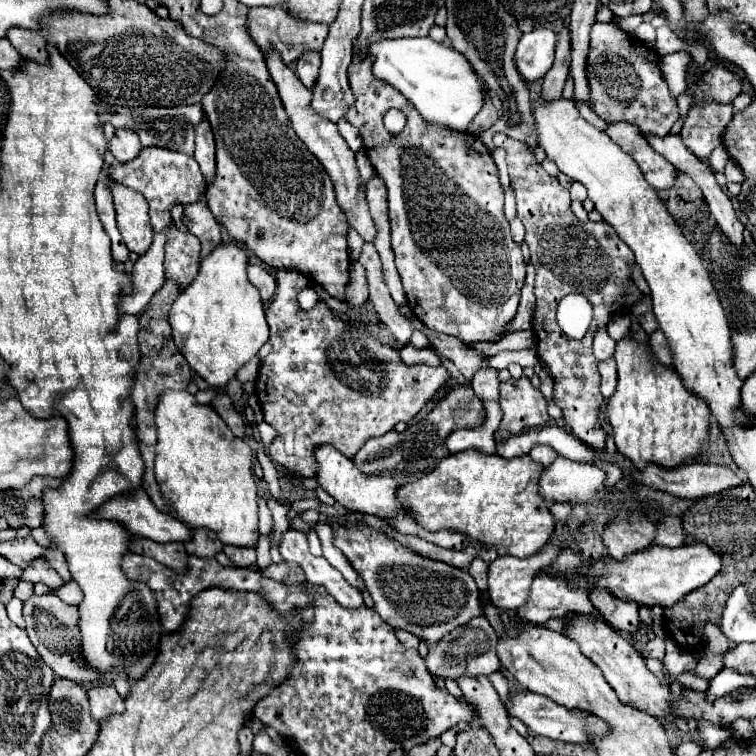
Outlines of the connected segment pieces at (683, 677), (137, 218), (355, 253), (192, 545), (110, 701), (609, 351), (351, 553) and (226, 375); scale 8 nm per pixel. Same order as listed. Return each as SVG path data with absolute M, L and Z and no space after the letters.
M683 672L683 674L679 674L679 676L677 676L677 682L679 682L681 686L687 686L687 688L697 690L697 692L705 692L705 690L709 688L709 680L701 678L701 676L695 674L695 672Z
M111 182L109 186L111 186L109 190L113 194L113 204L117 210L117 226L123 236L123 242L129 248L129 252L141 256L147 252L147 248L153 242L153 230L147 214L149 210L147 200L139 192L123 184Z
M351 228L349 230L349 258L351 260L357 260L361 256L361 250L363 250L363 238Z
M191 528L191 540L193 542L185 542L185 550L201 558L213 558L223 548L219 538L207 528Z
M93 686L89 692L89 702L91 702L91 714L101 722L109 714L121 714L125 712L125 702L117 694L113 686Z
M599 328L595 332L595 340L593 340L593 354L597 360L607 360L613 356L615 352L615 340L607 334L607 328Z
M327 518L327 522L331 522L333 534L335 534L333 544L345 554L345 558L351 562L355 572L361 576L367 592L373 598L377 614L391 628L399 626L399 628L419 636L419 640L427 642L427 646L431 648L431 644L437 644L453 628L465 626L471 618L481 614L479 588L477 588L477 584L475 584L475 580L471 578L469 572L455 568L455 566L449 566L449 564L439 562L439 560L427 560L427 556L421 556L415 550L411 552L411 548L399 544L397 540L389 538L387 534L383 534L379 530L373 530L373 528L367 528L367 526L349 528L343 520L337 520L337 518Z
M221 242L201 260L197 278L179 292L169 310L175 346L189 366L215 388L223 388L269 340L263 302L259 290L247 278L247 264L247 252L241 246Z

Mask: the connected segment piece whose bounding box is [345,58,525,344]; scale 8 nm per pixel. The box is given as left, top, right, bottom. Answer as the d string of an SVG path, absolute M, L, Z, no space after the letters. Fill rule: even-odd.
M355 58L351 62L349 84L357 102L347 110L345 118L361 130L367 156L387 184L391 246L407 302L413 314L435 332L455 336L465 344L479 340L497 342L505 336L507 324L517 314L521 288L525 284L525 260L519 244L511 238L509 222L503 214L499 170L477 136L425 122L401 92L375 78L371 66L373 62L367 58ZM389 108L399 108L407 116L407 124L399 134L391 134L383 126L383 116Z

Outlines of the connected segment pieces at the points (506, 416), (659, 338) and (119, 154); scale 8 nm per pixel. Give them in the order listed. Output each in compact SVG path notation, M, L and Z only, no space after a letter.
M527 376L519 380L509 378L499 386L499 406L503 412L501 424L495 432L499 442L517 436L525 430L543 428L551 422L547 414L547 400L539 388L533 388Z
M655 330L655 332L651 334L649 344L651 344L653 360L659 362L659 364L665 364L665 366L671 366L671 352L669 352L669 348L667 348L667 340L665 340L663 332Z
M117 128L115 136L109 142L109 150L119 162L133 160L141 152L141 148L143 146L139 142L139 136L131 132L131 128Z

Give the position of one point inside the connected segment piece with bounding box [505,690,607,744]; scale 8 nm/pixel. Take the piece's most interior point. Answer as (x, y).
(543, 716)

